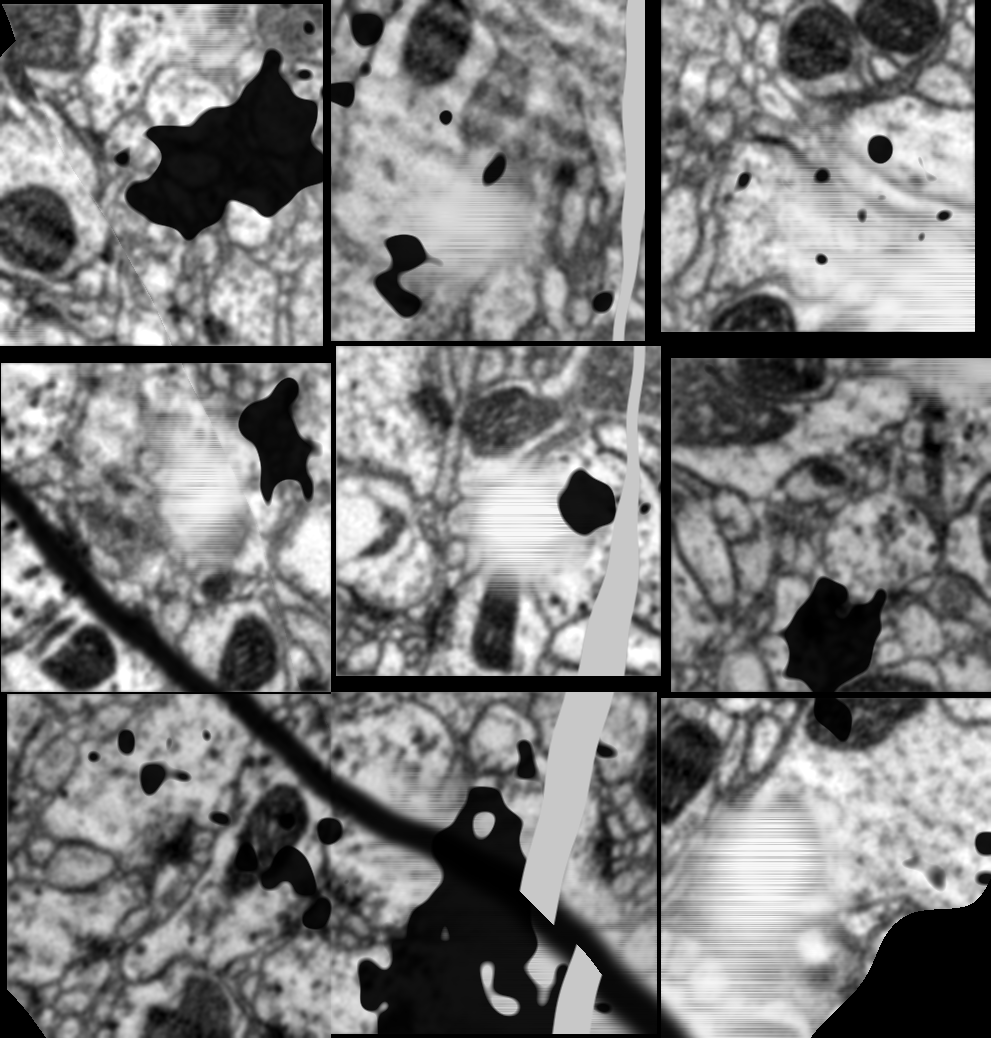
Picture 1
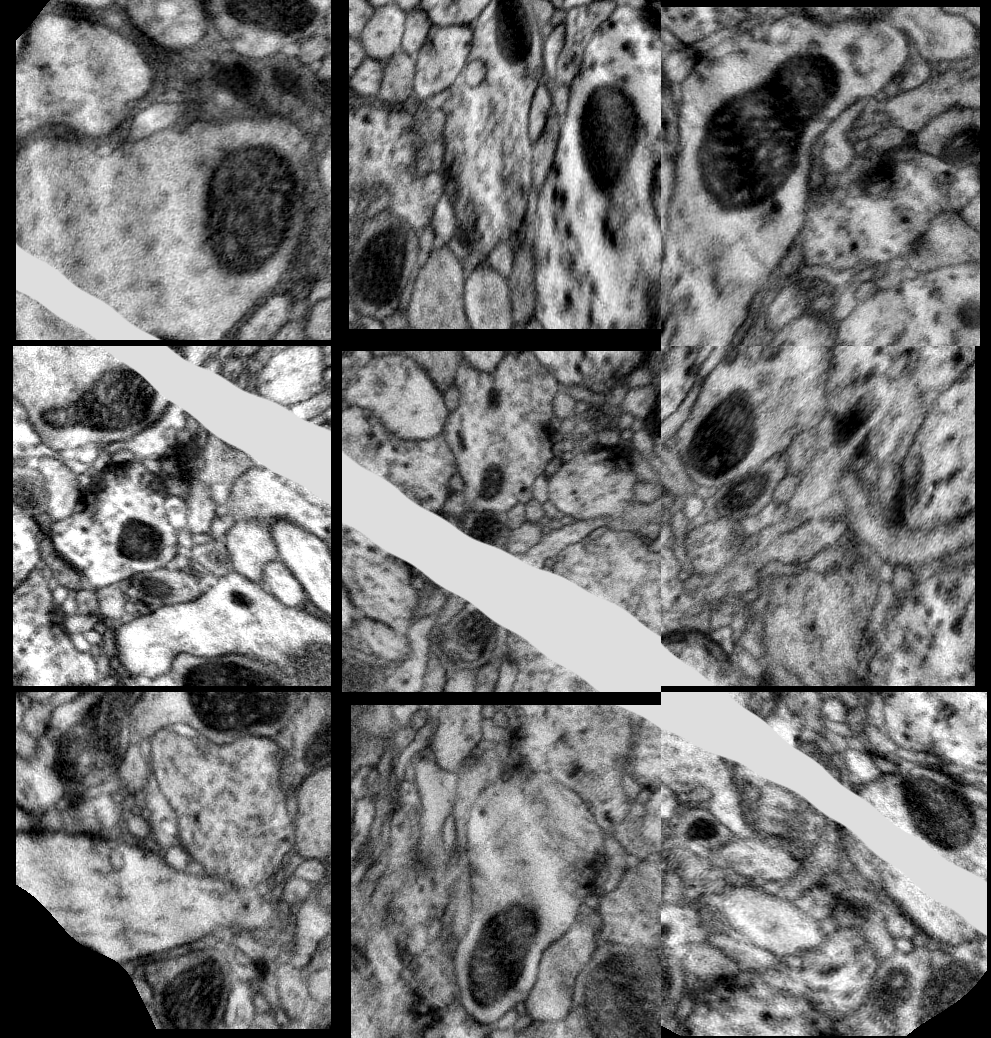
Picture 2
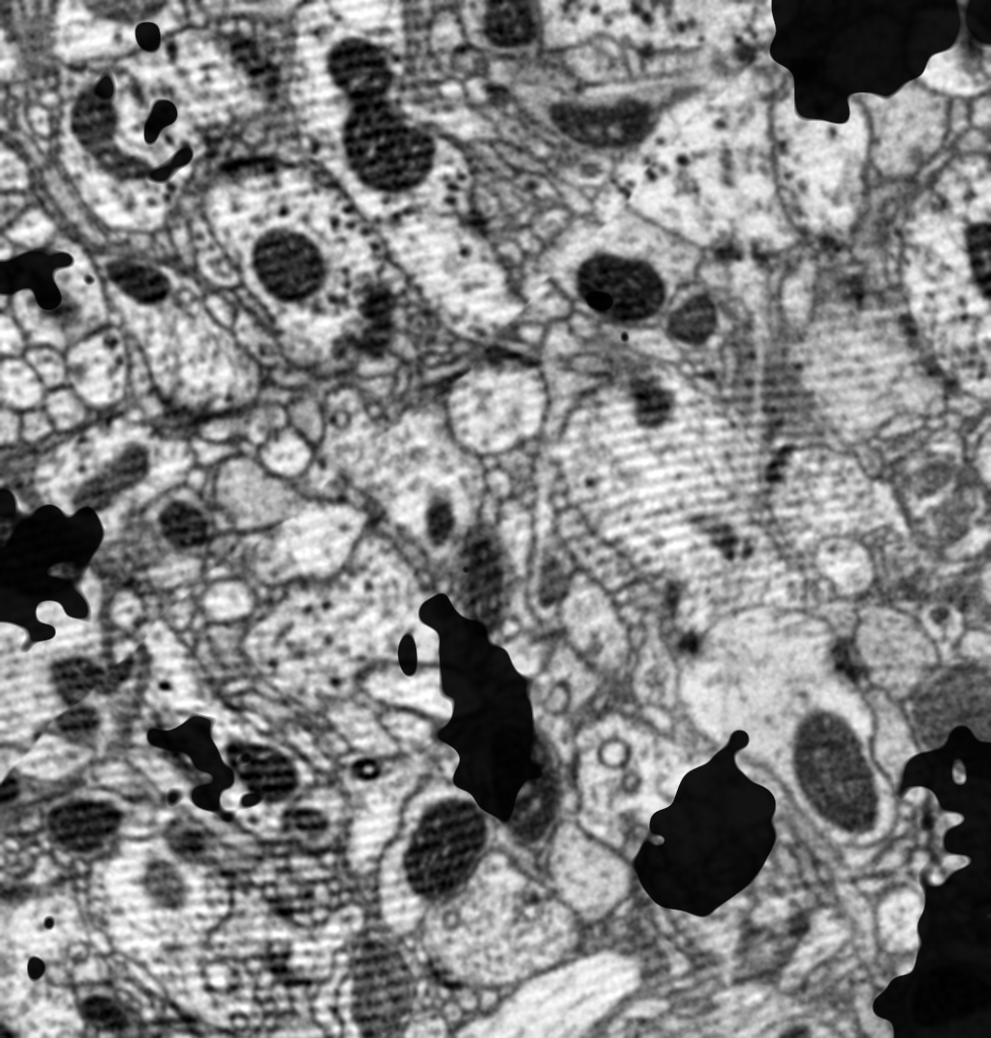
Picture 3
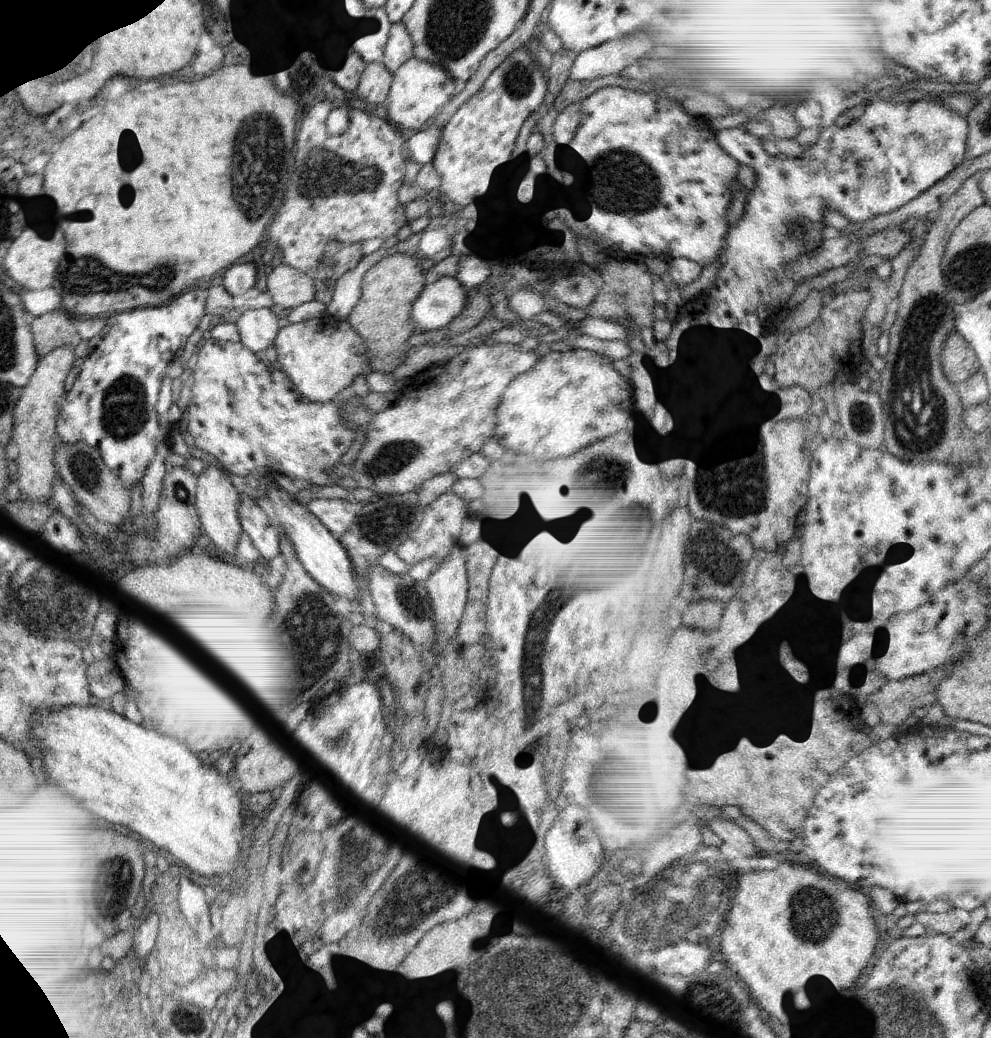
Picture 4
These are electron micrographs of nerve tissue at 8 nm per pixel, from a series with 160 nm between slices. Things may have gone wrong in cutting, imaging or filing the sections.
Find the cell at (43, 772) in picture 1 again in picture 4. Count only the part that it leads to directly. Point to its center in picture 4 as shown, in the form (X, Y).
(957, 357)

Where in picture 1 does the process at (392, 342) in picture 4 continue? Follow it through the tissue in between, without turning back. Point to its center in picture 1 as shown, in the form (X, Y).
(617, 728)

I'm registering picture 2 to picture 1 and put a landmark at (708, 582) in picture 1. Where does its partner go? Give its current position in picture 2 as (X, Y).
(294, 512)

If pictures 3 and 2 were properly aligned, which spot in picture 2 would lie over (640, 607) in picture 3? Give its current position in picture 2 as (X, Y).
(502, 719)

